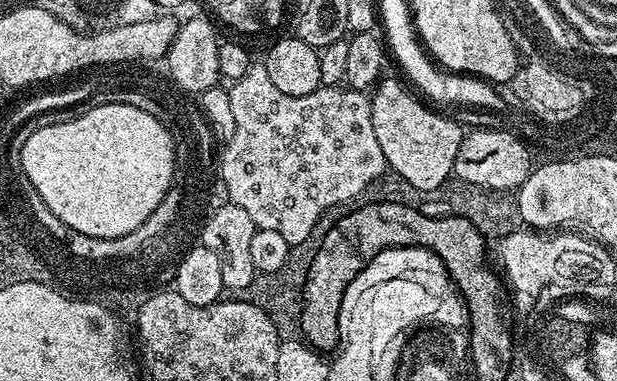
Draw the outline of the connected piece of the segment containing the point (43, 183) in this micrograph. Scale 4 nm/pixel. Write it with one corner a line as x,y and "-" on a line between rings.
110,104
98,106
82,118
75,119
74,122
63,123
60,126
49,126
46,129
32,128
29,136
22,140
21,164
26,177
33,183
35,190
41,195
42,201
57,215
68,228
75,232
93,235
98,239
118,239
122,235
130,234
136,227
142,226
150,214
154,214
154,206
159,192
164,192
164,183
168,168
172,164
172,152
166,151
166,137
158,134
156,120
150,120
149,115
141,112
133,105

